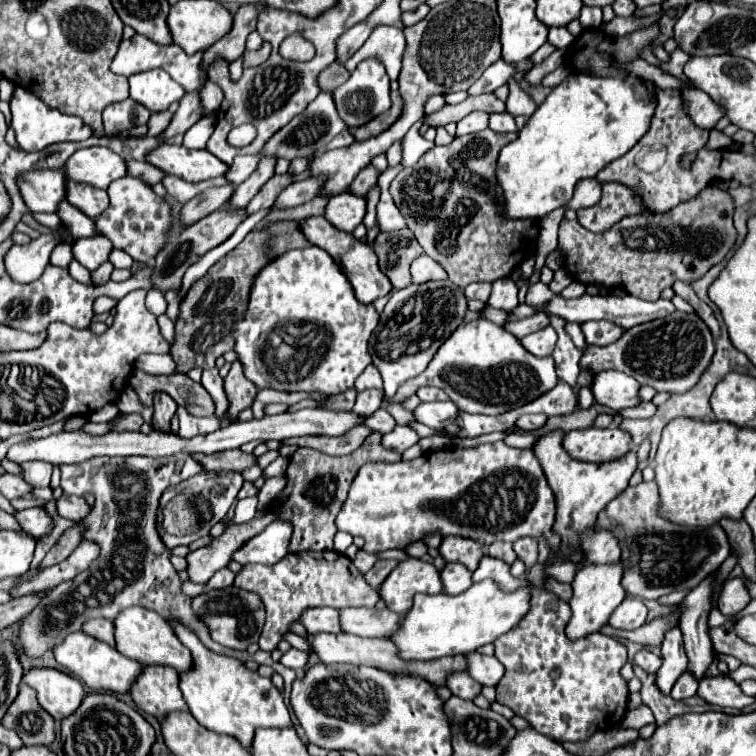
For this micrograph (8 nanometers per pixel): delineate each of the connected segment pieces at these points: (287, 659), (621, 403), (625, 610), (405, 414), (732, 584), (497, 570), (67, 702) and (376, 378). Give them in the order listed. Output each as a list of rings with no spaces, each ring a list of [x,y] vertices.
[[[292,648],[292,650],[288,650],[288,652],[282,656],[280,664],[288,666],[288,668],[292,668],[292,670],[304,670],[306,664],[308,664],[308,656],[310,656],[308,652],[302,652],[302,650]]]
[[[616,370],[600,372],[594,376],[594,382],[592,382],[594,400],[612,410],[638,406],[642,402],[638,396],[638,390],[640,390],[640,384],[632,376]]]
[[[626,598],[610,618],[610,626],[620,630],[636,630],[644,622],[646,622],[646,606],[642,604],[642,600],[636,598]]]
[[[392,404],[392,408],[390,408],[390,414],[394,416],[396,424],[400,424],[400,426],[408,426],[408,424],[416,422],[414,414],[412,414],[410,410],[406,410],[404,406],[396,406],[396,404]]]
[[[728,578],[716,606],[724,616],[736,616],[740,610],[748,606],[750,600],[750,592],[742,578]]]
[[[484,554],[484,556],[482,556],[480,566],[478,566],[478,568],[476,568],[476,572],[472,574],[472,580],[474,580],[474,582],[486,580],[486,578],[496,580],[504,590],[514,590],[514,588],[526,586],[526,582],[524,582],[524,580],[512,578],[512,574],[510,574],[510,566],[508,566],[504,560],[494,558],[494,556],[488,556],[488,554]]]
[[[30,668],[22,682],[36,690],[40,706],[50,712],[54,720],[70,716],[84,698],[84,686],[74,676],[54,668]]]
[[[374,364],[366,366],[366,370],[358,376],[356,380],[356,390],[362,392],[362,390],[368,390],[368,388],[382,388],[382,376],[378,372],[378,368]]]

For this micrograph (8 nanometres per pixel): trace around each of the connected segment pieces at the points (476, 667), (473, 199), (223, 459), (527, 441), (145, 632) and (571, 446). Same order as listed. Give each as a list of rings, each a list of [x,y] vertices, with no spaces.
[[[478,652],[468,654],[468,674],[482,686],[496,686],[504,676],[504,666],[496,656],[482,656]]]
[[[490,128],[454,138],[448,146],[430,148],[414,166],[404,168],[390,184],[390,194],[398,210],[404,214],[408,230],[412,230],[424,252],[442,264],[448,272],[448,280],[460,288],[466,288],[472,282],[494,282],[508,278],[512,270],[520,268],[520,264],[536,252],[540,220],[508,218],[504,214],[502,188],[496,180],[498,152],[512,140],[516,140],[516,134],[496,134]]]
[[[240,448],[236,450],[224,450],[224,452],[216,452],[216,454],[196,454],[196,458],[204,464],[206,472],[222,472],[222,470],[234,470],[234,472],[242,472],[250,466],[256,464],[256,456],[254,454],[246,454]]]
[[[508,434],[506,438],[504,438],[504,442],[508,444],[508,446],[516,446],[516,448],[534,448],[534,444],[536,444],[536,440],[538,440],[538,436],[534,436],[534,434]]]
[[[132,606],[122,610],[116,620],[114,620],[114,632],[116,632],[116,648],[120,654],[138,660],[140,664],[168,664],[176,668],[178,672],[184,672],[192,666],[190,652],[180,644],[176,634],[172,632],[170,624],[156,612],[142,608],[142,606]]]
[[[586,428],[566,432],[562,438],[564,450],[574,460],[610,462],[630,450],[630,436],[620,428]]]

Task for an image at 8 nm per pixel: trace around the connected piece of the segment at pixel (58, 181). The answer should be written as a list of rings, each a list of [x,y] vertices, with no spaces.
[[[56,168],[24,172],[18,178],[18,188],[30,212],[56,212],[58,202],[66,196],[64,172]]]

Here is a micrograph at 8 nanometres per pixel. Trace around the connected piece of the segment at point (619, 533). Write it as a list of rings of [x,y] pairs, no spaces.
[[[656,482],[628,486],[598,514],[596,528],[610,530],[620,544],[624,576],[622,586],[636,598],[658,600],[676,590],[692,590],[700,580],[708,578],[728,556],[730,544],[724,530],[716,528],[684,528],[668,524],[656,516],[658,492]]]

